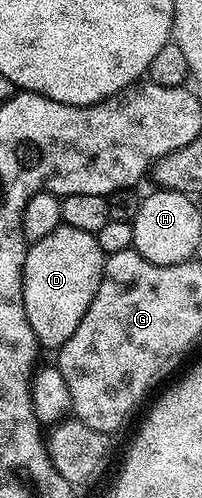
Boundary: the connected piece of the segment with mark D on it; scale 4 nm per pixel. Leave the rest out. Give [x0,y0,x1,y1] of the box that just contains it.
[24,223,105,350]

